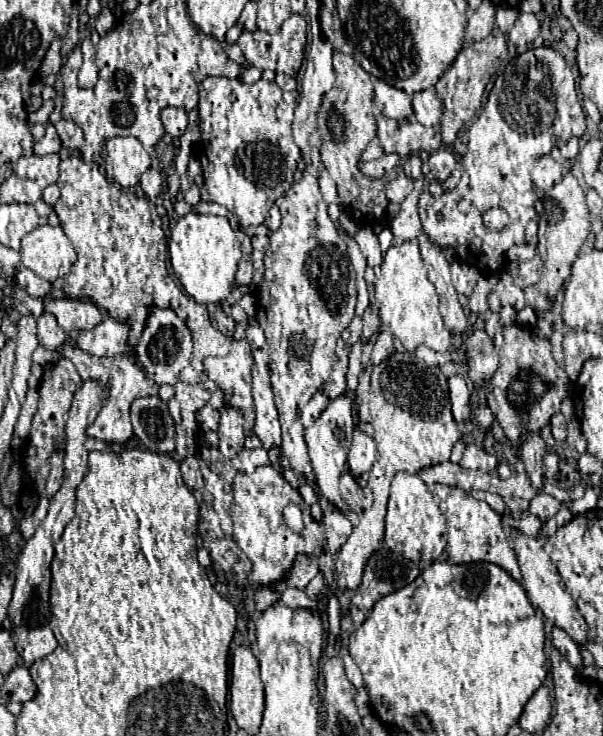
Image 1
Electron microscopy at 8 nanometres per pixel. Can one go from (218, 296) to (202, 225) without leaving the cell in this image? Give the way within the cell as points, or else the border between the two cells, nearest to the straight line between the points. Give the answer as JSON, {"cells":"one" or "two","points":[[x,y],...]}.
{"cells":"one","points":[[205,249]]}

